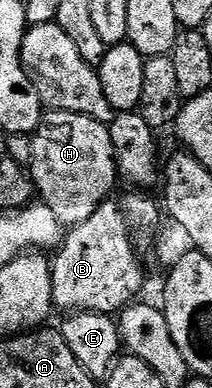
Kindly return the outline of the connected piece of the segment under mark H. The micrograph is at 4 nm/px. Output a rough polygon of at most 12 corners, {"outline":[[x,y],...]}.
{"outline":[[46,111],[29,173],[64,227],[118,183],[110,127]]}

